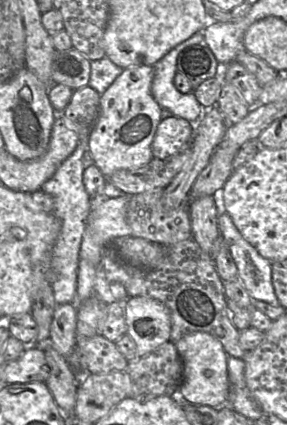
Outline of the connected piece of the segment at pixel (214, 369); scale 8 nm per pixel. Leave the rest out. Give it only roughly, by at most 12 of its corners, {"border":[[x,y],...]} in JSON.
{"border":[[205,332],[175,346],[190,404],[229,402],[228,354]]}

